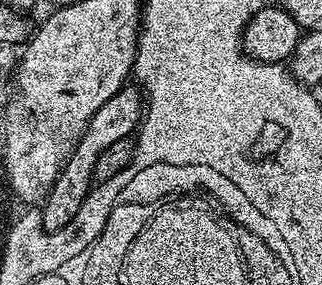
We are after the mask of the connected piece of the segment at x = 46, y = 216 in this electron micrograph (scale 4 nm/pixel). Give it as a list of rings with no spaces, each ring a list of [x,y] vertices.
[[[128,84],[113,98],[106,100],[106,104],[98,108],[98,112],[94,112],[94,116],[88,121],[88,127],[85,128],[84,135],[80,137],[80,142],[74,151],[78,158],[82,157],[82,162],[65,163],[41,203],[42,228],[46,233],[60,231],[74,219],[93,185],[92,174],[96,158],[110,144],[117,143],[123,138],[132,138],[135,135],[140,128],[140,119],[144,116],[145,105],[141,91],[135,85]]]

